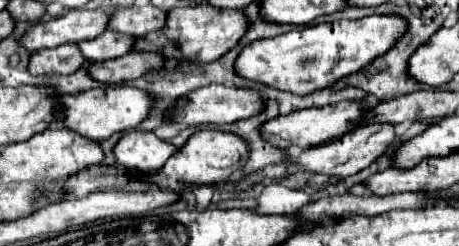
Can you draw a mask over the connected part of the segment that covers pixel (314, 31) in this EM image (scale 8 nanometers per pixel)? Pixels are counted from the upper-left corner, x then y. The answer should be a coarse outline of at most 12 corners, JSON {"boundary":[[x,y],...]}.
{"boundary":[[395,16],[251,42],[235,68],[305,96],[387,52]]}

